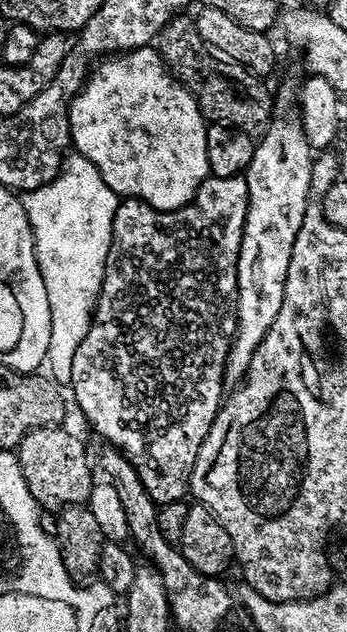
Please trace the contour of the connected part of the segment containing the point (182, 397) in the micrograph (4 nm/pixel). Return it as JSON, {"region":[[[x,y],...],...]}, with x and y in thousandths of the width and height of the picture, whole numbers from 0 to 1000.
{"region":[[[692,275],[594,282],[553,316],[510,332],[450,332],[435,323],[403,320],[395,313],[363,313],[337,321],[326,378],[308,399],[303,435],[291,465],[268,492],[268,511],[256,516],[251,532],[239,532],[239,544],[228,544],[228,557],[216,557],[216,570],[205,570],[205,616],[236,658],[268,672],[282,695],[320,701],[360,720],[389,747],[401,747],[401,759],[412,759],[412,772],[424,772],[435,791],[455,797],[519,794],[536,786],[562,722],[573,722],[573,709],[591,704],[597,684],[637,646],[637,611],[651,609],[648,571],[671,541],[671,527],[683,524],[683,413],[715,328],[712,285]]]}

